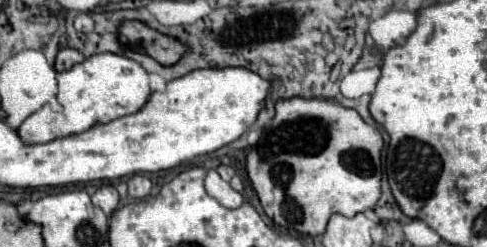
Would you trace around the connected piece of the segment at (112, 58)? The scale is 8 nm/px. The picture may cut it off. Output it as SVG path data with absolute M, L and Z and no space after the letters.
M115 53L93 55L79 65L73 65L73 69L57 73L57 81L57 101L63 111L51 111L49 105L43 105L37 113L27 117L19 129L23 143L47 143L59 137L83 133L95 123L109 123L117 117L137 113L145 107L151 95L147 71L137 61Z

